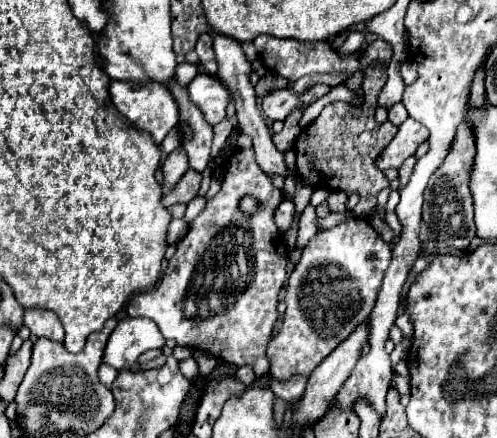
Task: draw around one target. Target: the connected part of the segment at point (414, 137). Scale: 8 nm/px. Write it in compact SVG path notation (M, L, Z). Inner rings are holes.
M407 118L401 126L399 132L395 134L395 138L391 140L391 144L381 152L377 166L379 170L387 170L387 168L401 168L401 164L415 154L415 150L419 148L419 144L423 144L427 140L427 128L423 128L423 124L419 124L417 120Z

